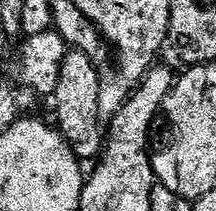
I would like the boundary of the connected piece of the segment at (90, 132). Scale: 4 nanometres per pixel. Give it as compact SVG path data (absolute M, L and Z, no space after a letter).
M70 49L65 56L65 63L59 72L59 84L51 95L52 101L57 101L56 129L60 130L65 143L73 148L73 154L78 160L96 159L102 153L107 141L103 129L103 119L99 112L99 88L102 75L99 68L83 52Z

